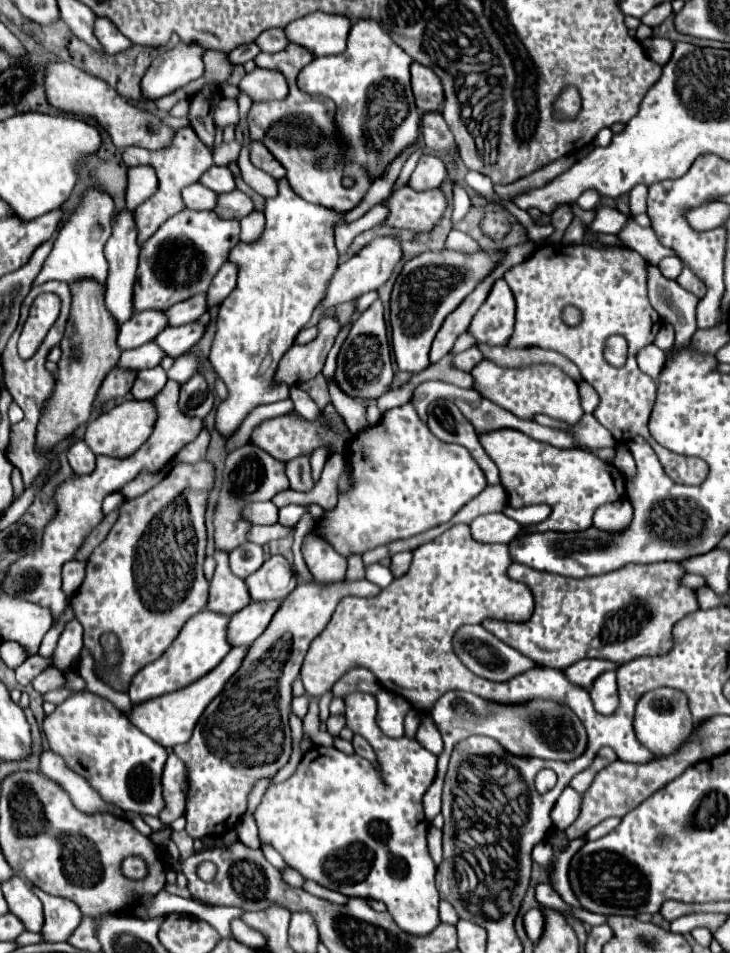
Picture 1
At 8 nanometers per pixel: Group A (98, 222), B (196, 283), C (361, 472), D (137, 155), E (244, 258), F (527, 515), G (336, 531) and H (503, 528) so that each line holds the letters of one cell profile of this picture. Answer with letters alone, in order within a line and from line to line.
A
B
C G
D
E
F
H

